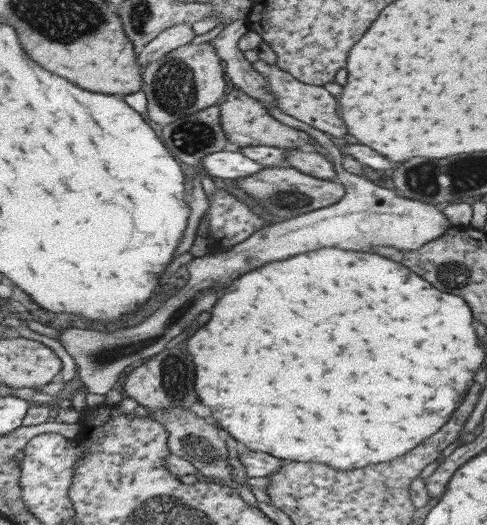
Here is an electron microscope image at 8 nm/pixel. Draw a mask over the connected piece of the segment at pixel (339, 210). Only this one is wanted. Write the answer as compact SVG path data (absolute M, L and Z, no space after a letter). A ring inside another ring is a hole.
M276 106L267 109L282 124L306 132L318 142L319 146L327 150L336 171L336 182L341 183L346 189L344 198L335 205L319 208L275 225L269 224L244 242L240 242L238 246L194 258L188 266L188 284L163 303L157 309L158 312L155 311L149 318L134 327L118 329L111 333L74 327L61 332L56 340L76 360L78 373L88 391L94 394L108 394L115 388L117 378L120 378L120 374L128 366L140 366L142 358L152 357L162 352L164 346L176 336L180 336L190 324L194 324L202 312L212 312L212 308L218 304L218 300L222 298L222 294L232 282L236 282L240 276L260 266L266 266L276 260L286 260L304 252L328 248L328 246L344 248L344 250L360 250L360 248L364 250L372 246L399 248L404 252L420 250L426 243L442 238L449 228L456 227L447 214L438 210L435 205L404 198L396 190L382 188L366 177L347 172L342 167L343 158L340 149L323 131L286 114Z

